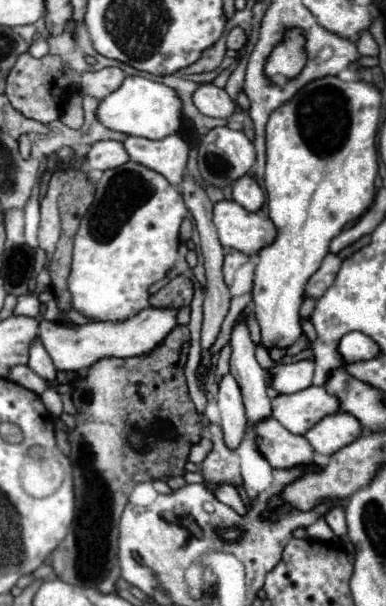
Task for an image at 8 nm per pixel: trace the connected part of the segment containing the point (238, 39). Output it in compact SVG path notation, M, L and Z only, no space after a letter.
M232 28L230 32L228 32L228 36L226 36L226 42L228 42L228 48L232 48L232 50L242 50L244 48L244 44L246 44L246 34L244 34L244 30L242 28Z

